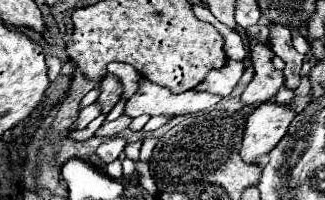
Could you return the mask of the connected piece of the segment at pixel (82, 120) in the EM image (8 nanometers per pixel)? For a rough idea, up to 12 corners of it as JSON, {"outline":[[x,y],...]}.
{"outline":[[99,104],[83,108],[75,122],[83,130],[91,120],[101,114]]}

